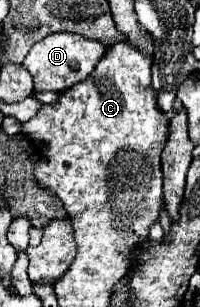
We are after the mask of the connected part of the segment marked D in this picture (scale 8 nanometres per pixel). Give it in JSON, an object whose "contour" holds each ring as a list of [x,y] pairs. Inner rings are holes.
{"contour":[[[58,32],[34,44],[32,50],[26,54],[22,66],[32,74],[36,92],[64,92],[76,82],[86,80],[88,74],[96,68],[98,60],[104,56],[104,52],[106,48],[98,40],[70,32]]]}

